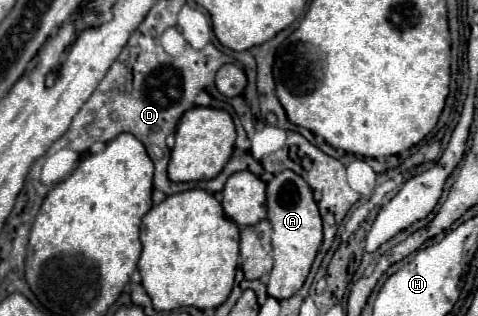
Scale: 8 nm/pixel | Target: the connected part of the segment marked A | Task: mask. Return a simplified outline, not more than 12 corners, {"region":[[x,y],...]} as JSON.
{"region":[[266,183],[274,267],[268,295],[292,297],[322,241],[308,183]]}

